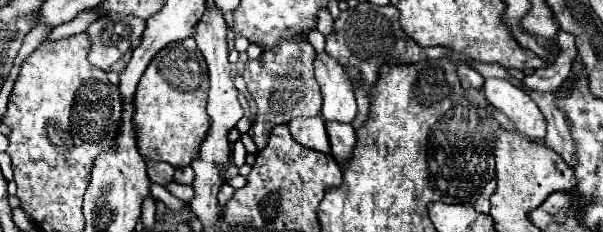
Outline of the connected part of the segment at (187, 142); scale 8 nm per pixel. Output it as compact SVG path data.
M194 38L172 42L152 58L138 82L134 98L138 150L144 158L168 162L174 168L190 166L190 162L198 158L198 146L202 144L202 138L206 138L206 130L210 130L210 118L206 114L208 88L206 60L196 48Z

